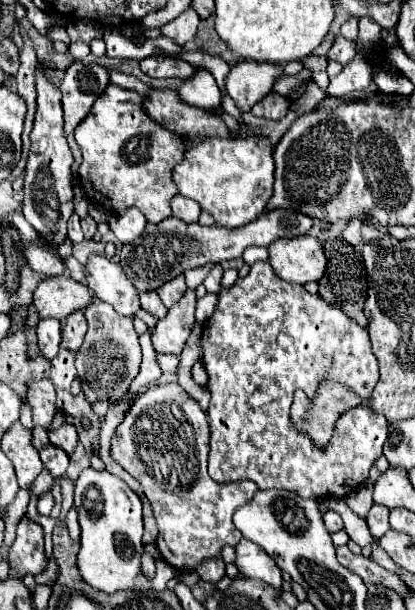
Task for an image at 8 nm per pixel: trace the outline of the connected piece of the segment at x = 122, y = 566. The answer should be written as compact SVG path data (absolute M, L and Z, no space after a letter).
M84 469L76 481L74 509L78 511L80 521L78 569L90 587L104 593L162 591L166 589L166 583L176 577L176 569L172 569L164 559L156 559L154 577L142 573L142 501L120 477L106 469Z

